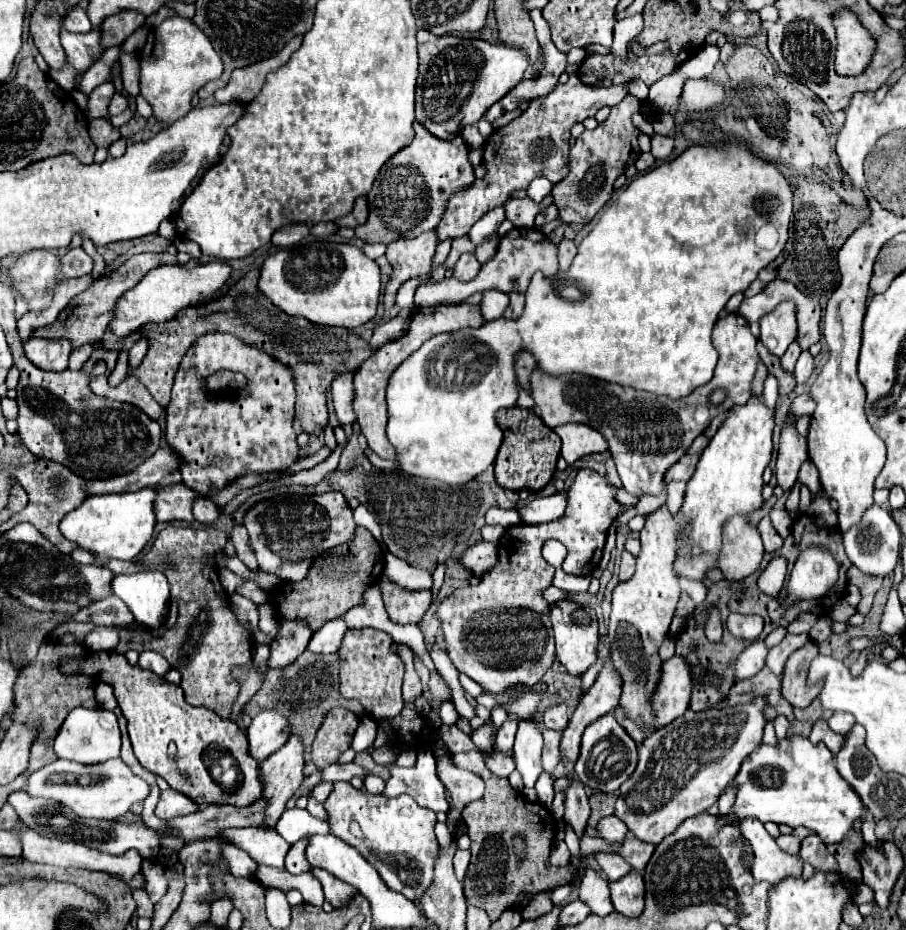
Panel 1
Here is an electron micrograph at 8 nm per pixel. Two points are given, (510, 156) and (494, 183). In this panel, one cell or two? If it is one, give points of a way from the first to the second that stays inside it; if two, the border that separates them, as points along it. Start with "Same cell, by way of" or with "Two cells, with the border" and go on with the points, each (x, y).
Same cell, by way of (500, 170)

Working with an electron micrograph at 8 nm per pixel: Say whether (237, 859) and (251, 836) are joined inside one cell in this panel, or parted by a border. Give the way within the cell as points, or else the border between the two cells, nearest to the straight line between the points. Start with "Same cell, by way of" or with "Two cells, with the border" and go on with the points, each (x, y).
Two cells, with the border (221, 842), (235, 845), (238, 849), (246, 851), (252, 857), (252, 861), (255, 861), (259, 866)

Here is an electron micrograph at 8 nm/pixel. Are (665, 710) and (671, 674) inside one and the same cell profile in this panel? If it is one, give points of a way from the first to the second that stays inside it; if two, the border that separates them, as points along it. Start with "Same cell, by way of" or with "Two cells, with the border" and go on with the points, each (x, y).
Same cell, by way of (669, 693)

